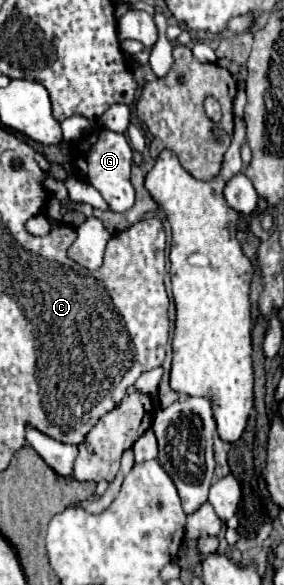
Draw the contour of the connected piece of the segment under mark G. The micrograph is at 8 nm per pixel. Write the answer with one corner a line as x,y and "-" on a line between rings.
98,128
84,140
80,140
74,148
74,160
84,180
88,180
108,202
110,210
124,212
134,204
134,186
130,182
130,168
132,168
132,148
124,134

